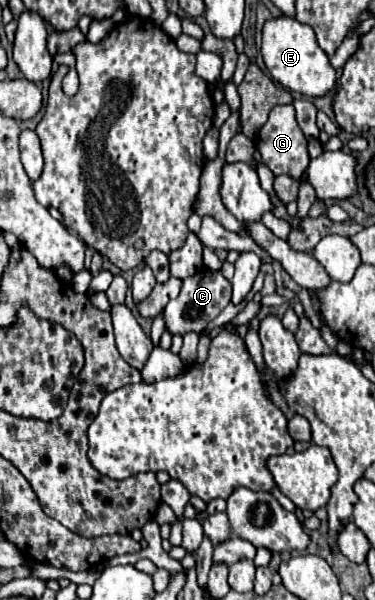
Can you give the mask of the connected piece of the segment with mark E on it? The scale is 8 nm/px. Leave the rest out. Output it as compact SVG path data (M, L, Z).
M292 17L266 21L262 29L262 57L272 79L290 91L306 97L324 97L336 87L336 71L330 65L328 55L316 43L314 29Z

